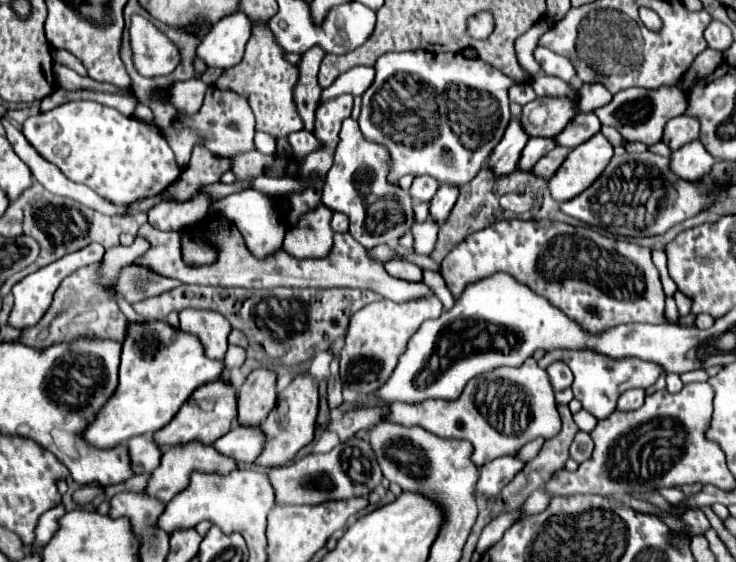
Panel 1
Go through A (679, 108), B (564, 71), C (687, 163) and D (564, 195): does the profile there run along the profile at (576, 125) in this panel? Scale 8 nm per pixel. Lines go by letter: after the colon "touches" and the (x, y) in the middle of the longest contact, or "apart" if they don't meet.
A: touches (597, 117)
B: apart
C: apart
D: touches (586, 141)

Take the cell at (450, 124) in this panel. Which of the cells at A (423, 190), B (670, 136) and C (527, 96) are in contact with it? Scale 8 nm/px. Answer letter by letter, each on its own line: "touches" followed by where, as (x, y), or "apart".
A: touches (431, 177)
B: apart
C: touches (509, 90)

